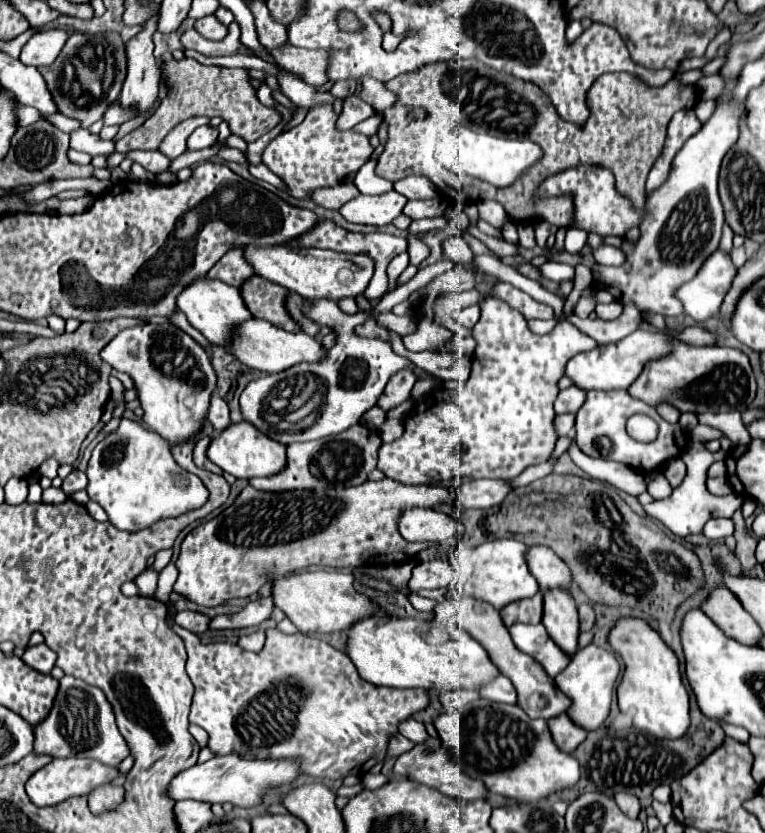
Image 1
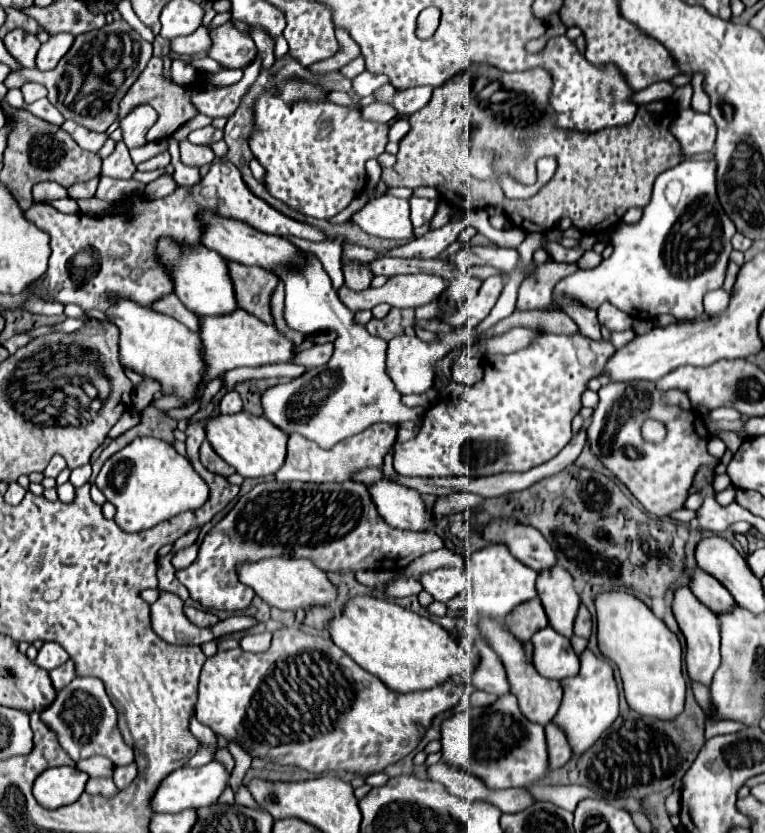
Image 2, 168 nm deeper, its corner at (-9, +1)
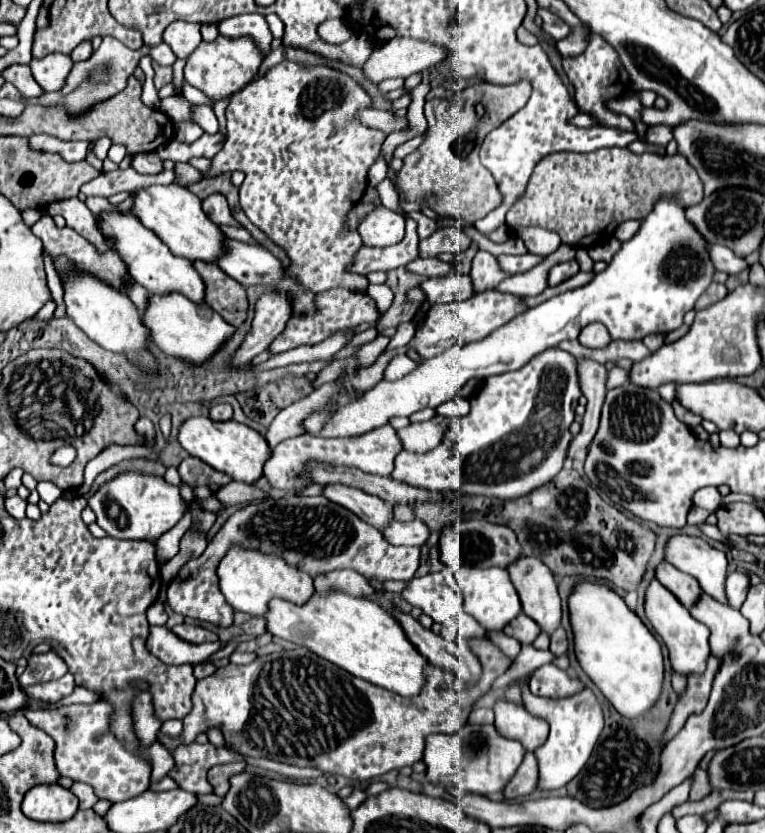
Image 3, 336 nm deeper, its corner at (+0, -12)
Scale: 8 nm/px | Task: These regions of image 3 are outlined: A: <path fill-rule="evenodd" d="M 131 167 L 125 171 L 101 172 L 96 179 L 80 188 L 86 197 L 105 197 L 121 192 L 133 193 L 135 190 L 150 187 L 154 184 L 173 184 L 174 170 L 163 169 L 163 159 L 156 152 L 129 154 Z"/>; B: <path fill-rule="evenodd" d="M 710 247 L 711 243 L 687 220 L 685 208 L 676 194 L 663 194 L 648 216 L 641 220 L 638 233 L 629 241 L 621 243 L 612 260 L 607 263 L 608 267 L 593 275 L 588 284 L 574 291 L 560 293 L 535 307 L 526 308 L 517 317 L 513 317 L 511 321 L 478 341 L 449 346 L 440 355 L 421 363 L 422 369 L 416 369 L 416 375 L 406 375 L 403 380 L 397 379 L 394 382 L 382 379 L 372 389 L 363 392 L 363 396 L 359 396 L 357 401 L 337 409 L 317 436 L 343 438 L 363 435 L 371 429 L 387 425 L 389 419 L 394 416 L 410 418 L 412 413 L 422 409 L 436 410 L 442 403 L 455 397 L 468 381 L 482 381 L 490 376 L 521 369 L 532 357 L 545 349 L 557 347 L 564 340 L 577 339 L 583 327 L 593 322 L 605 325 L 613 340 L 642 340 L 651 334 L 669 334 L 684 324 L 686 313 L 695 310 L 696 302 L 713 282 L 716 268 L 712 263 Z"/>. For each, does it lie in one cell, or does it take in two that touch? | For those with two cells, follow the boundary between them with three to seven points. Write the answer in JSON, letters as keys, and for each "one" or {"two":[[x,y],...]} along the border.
{"A":{"two":[[131,167],[141,173],[152,174],[163,171]]},"B":"one"}

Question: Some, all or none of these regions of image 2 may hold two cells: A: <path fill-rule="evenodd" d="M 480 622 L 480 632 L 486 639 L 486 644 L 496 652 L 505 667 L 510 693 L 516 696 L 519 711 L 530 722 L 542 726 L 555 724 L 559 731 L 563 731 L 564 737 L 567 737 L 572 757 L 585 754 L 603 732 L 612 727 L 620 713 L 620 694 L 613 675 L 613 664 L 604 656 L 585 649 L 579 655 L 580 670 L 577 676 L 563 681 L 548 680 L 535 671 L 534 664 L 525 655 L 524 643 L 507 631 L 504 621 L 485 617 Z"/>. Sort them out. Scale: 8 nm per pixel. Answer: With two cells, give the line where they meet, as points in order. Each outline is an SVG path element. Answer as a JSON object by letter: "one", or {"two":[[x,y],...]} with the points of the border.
{"A":{"two":[[560,681],[562,697],[559,708],[551,720],[552,722]]}}

